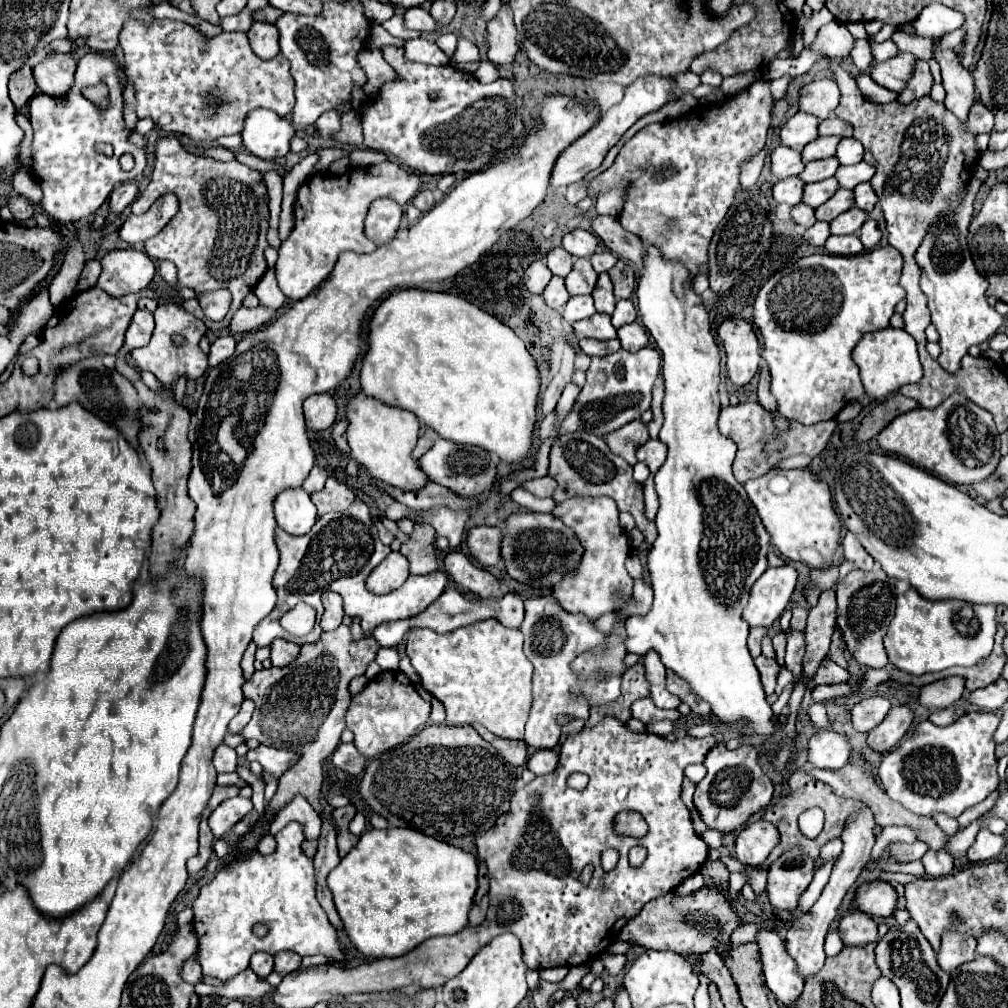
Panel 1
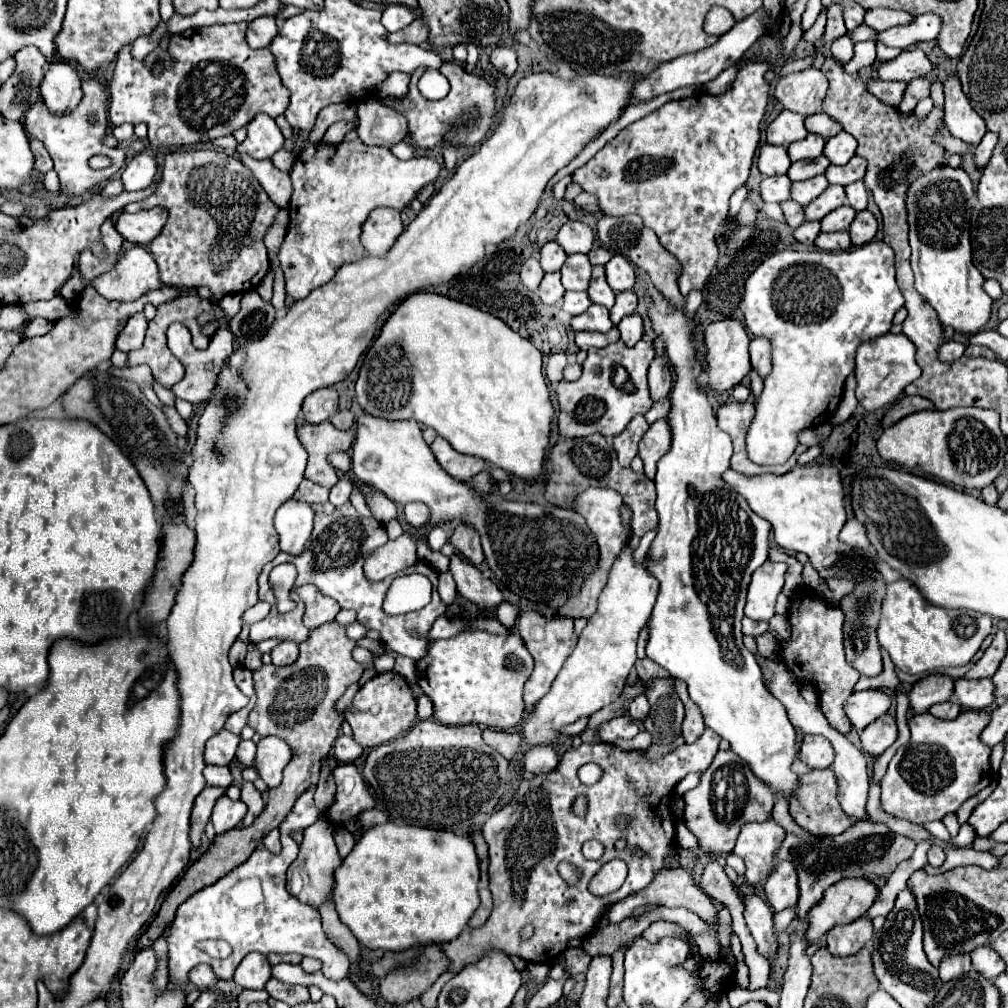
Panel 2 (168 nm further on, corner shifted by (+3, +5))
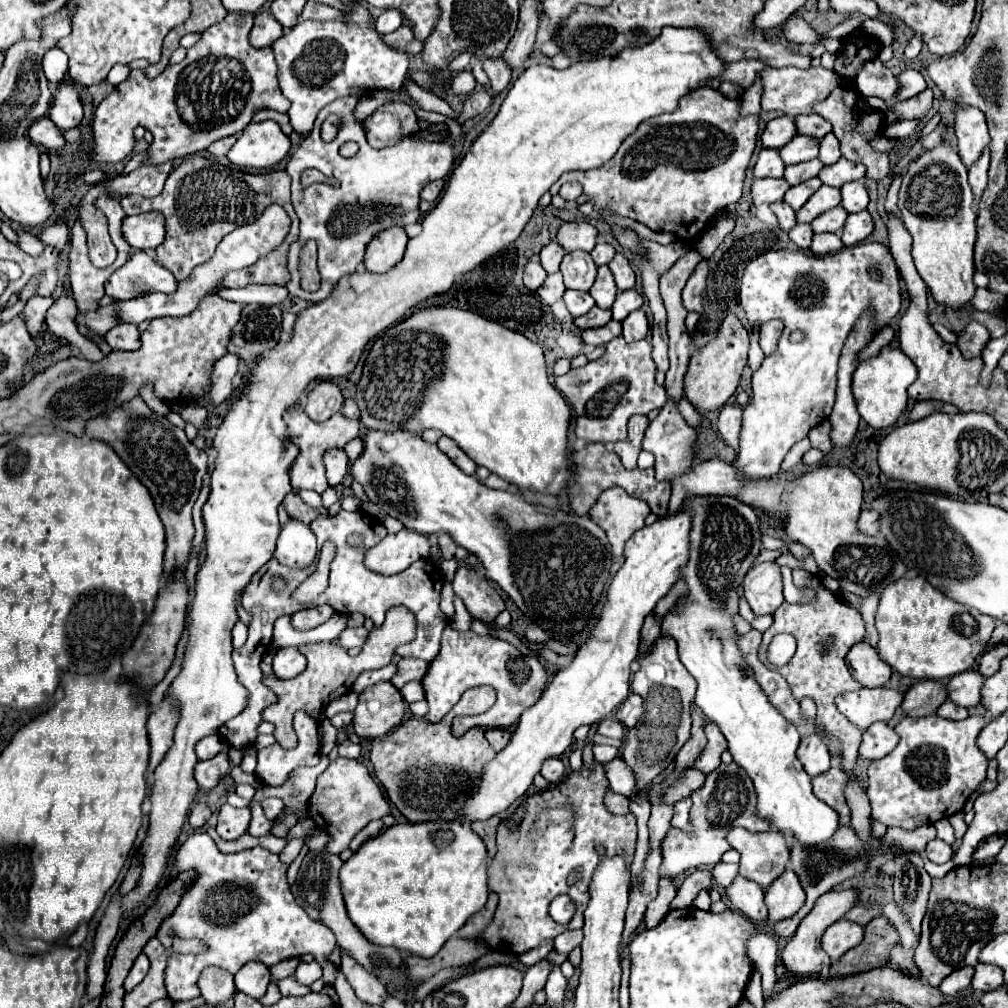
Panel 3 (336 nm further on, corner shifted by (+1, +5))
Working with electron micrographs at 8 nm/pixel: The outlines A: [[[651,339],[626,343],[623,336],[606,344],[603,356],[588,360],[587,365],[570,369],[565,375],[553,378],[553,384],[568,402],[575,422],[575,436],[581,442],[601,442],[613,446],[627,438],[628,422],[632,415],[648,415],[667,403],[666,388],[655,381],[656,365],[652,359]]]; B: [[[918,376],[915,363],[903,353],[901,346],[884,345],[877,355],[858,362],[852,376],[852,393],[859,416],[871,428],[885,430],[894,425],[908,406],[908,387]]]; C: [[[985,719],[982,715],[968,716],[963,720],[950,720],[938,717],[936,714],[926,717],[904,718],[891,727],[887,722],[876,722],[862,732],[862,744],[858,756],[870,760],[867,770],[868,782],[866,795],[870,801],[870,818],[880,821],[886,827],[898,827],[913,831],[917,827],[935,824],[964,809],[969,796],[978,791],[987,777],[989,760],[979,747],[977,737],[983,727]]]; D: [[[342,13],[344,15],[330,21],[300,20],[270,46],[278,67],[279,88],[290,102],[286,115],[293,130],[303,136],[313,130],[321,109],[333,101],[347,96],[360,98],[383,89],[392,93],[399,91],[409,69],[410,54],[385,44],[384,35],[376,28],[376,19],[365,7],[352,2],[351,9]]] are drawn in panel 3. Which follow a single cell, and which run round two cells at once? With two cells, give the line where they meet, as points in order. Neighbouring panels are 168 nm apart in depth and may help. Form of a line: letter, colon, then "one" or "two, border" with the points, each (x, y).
A: one
B: one
C: two, border (894, 728), (898, 736), (896, 745), (887, 754), (871, 761)
D: one

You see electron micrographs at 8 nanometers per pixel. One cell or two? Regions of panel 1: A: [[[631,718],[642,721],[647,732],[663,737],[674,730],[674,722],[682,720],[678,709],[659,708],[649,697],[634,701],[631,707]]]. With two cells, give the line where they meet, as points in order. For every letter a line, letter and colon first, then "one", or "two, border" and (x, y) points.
A: two, border (673, 722), (670, 719), (659, 719), (645, 725)

